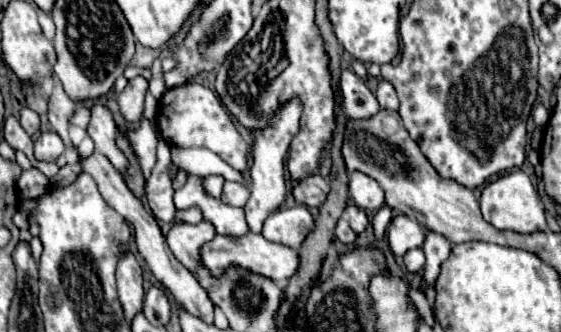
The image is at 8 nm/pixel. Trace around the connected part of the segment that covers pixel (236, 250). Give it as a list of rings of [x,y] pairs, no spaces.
[[[249,232],[241,238],[215,236],[209,244],[203,246],[201,262],[205,264],[205,268],[209,268],[209,272],[213,276],[221,276],[227,270],[227,266],[237,264],[237,266],[243,266],[255,274],[261,274],[261,276],[273,280],[281,288],[285,288],[288,285],[289,276],[293,276],[293,272],[297,272],[297,268],[299,268],[299,252],[285,244],[269,242],[261,234]]]

